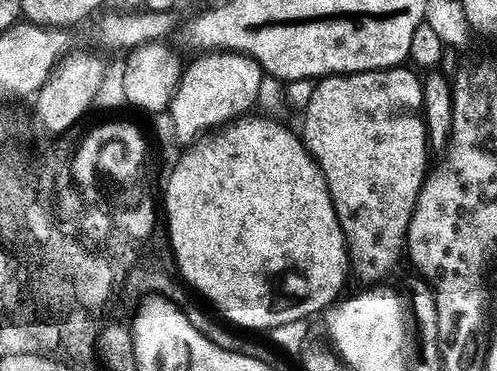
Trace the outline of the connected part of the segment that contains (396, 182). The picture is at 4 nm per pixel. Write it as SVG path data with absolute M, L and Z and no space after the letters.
M397 68L394 70L375 70L374 72L362 72L361 74L342 74L331 78L323 79L315 87L313 98L307 107L302 110L304 116L304 134L302 141L308 148L309 154L316 160L317 166L324 174L324 180L328 184L328 191L332 197L332 203L336 209L336 215L340 221L340 227L344 230L344 237L348 239L348 253L354 263L354 270L361 274L368 282L385 281L389 277L388 268L396 255L404 254L400 249L400 238L408 241L408 225L412 219L412 214L416 210L416 201L420 198L420 190L430 173L428 158L430 159L430 149L428 142L427 124L424 121L424 83L421 75L415 69Z

